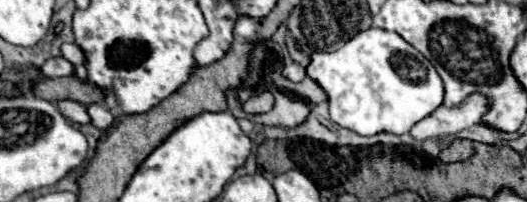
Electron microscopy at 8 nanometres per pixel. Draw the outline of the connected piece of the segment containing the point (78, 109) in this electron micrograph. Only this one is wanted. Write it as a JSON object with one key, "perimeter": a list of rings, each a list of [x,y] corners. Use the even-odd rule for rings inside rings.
{"perimeter":[[[61,100],[57,102],[57,108],[61,110],[61,114],[65,114],[65,118],[69,118],[71,122],[77,122],[77,124],[91,124],[91,118],[87,114],[87,108],[79,102],[73,102],[73,100]]]}

